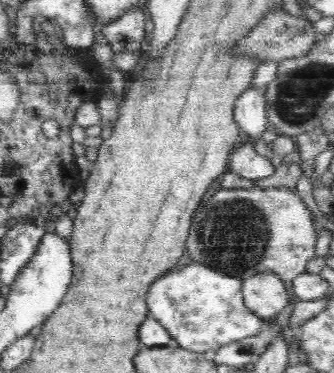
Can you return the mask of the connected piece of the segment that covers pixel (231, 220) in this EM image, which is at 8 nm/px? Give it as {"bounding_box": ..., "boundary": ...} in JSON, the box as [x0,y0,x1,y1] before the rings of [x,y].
{"bounding_box":[186,187,316,303],"boundary":[[[287,187],[220,189],[196,209],[186,247],[191,261],[241,280],[266,271],[275,273],[296,303],[292,280],[306,272],[306,263],[316,256],[316,239],[312,214],[300,195]]]}

